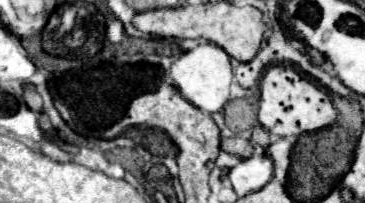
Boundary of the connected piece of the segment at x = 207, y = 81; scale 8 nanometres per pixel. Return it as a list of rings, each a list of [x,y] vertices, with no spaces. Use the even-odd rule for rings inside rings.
[[[200,44],[180,56],[178,62],[170,68],[170,82],[182,92],[186,100],[198,106],[202,112],[224,112],[226,104],[230,102],[230,84],[232,84],[232,64],[230,56],[216,44]]]

